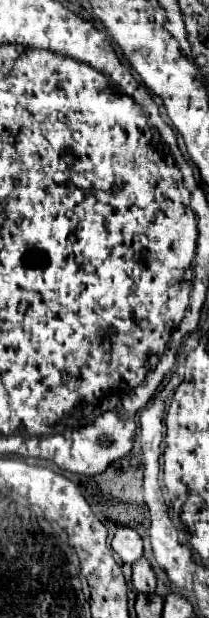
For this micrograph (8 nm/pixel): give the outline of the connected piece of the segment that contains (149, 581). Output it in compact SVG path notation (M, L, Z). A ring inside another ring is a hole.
M145 557L135 561L133 565L133 587L137 591L147 591L147 593L155 591L155 573Z

